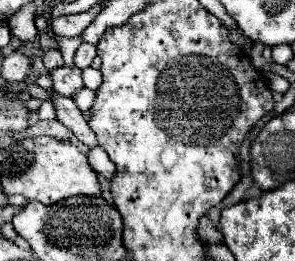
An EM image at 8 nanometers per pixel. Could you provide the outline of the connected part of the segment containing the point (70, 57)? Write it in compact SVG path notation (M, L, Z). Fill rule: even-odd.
M56 37L58 41L58 49L64 57L64 65L68 67L74 67L74 51L76 47L80 45L80 37L74 37L74 39L62 39L62 37Z

